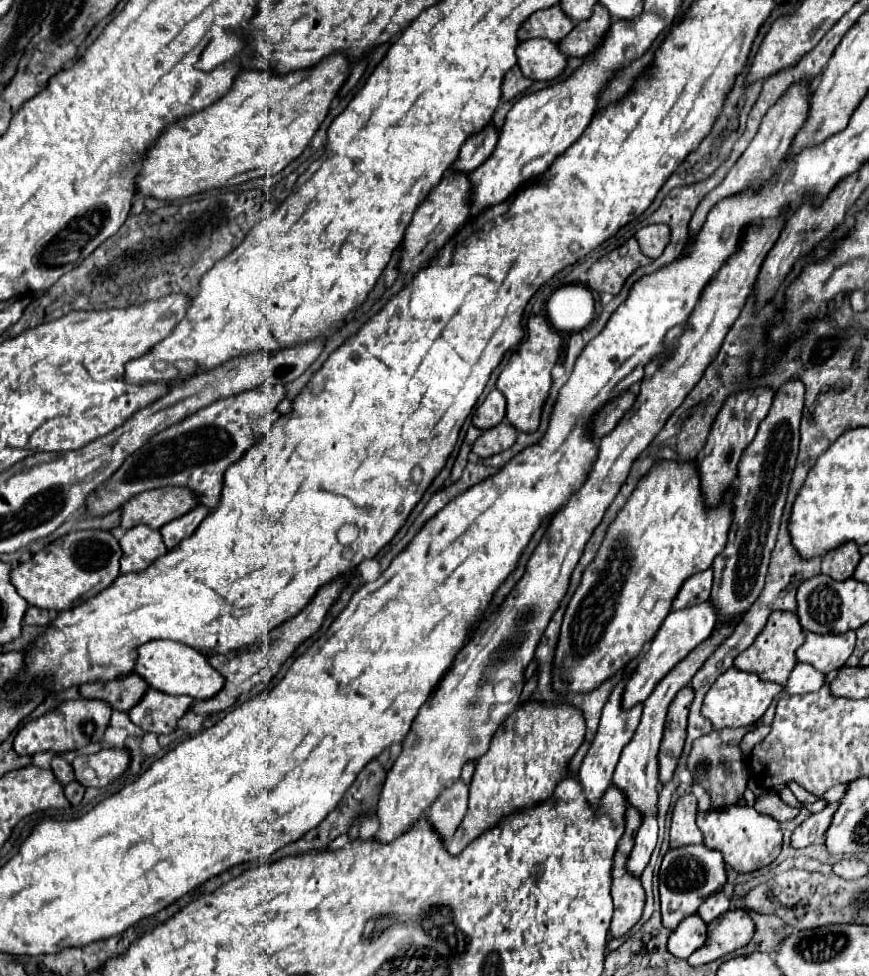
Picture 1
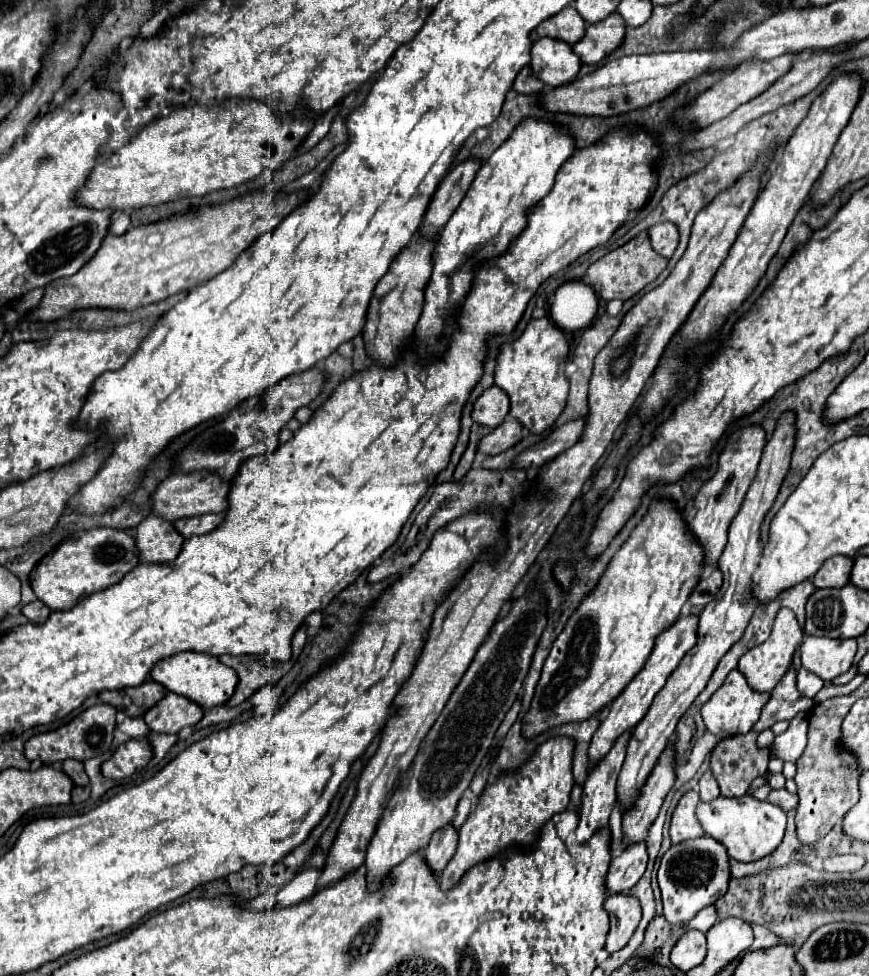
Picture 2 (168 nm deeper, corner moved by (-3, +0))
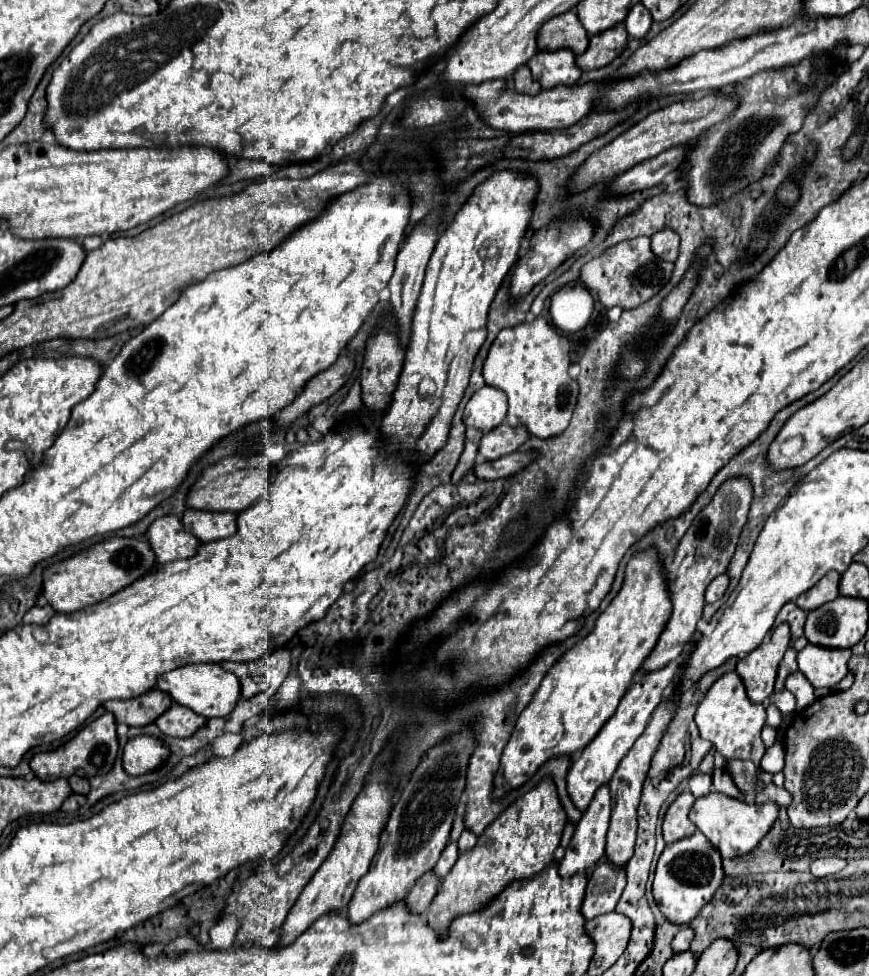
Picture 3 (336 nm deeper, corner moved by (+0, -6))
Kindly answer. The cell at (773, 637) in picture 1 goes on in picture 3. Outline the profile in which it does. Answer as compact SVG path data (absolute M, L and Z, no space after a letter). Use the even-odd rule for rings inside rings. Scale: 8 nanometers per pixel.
M779 624L771 638L765 640L759 648L749 652L741 662L737 662L737 674L741 676L747 696L751 702L763 702L771 696L775 676L777 676L777 666L789 648L791 642L791 630L789 624Z

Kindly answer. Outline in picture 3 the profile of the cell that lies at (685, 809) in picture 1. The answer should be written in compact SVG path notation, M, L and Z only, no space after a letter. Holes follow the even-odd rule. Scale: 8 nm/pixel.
M685 790L683 794L677 796L677 800L669 806L665 820L663 820L663 838L667 844L673 844L677 840L689 838L695 834L695 824L691 824L691 820L687 818L689 810L693 808L693 794L689 790Z

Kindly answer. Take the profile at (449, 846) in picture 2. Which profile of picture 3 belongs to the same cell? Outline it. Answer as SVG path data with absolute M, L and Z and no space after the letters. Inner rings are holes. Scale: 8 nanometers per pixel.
M429 870L425 872L425 876L421 876L421 880L417 880L417 884L409 890L409 896L405 900L413 912L423 914L429 908L437 890L439 890L439 876L435 874L435 870Z

